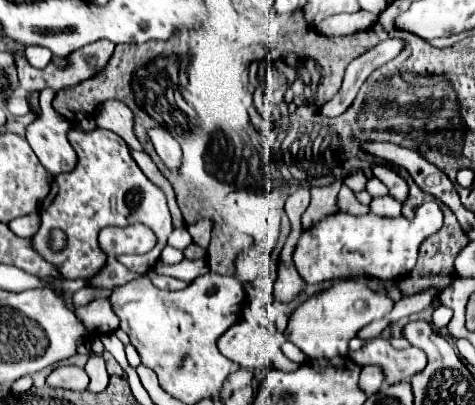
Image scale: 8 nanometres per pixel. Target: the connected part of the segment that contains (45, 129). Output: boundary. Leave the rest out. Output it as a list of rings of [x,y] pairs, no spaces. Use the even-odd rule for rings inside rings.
[[[40,92],[40,116],[26,128],[26,140],[46,172],[58,176],[74,170],[76,152],[66,140],[70,124],[52,108],[52,100],[52,92]]]

